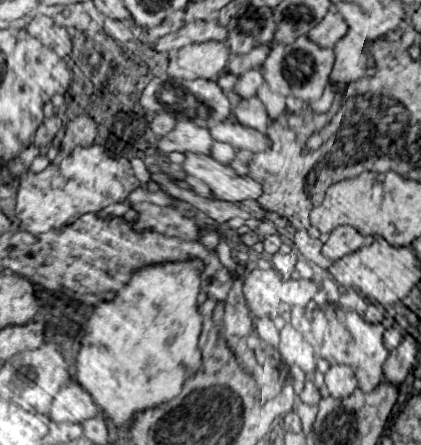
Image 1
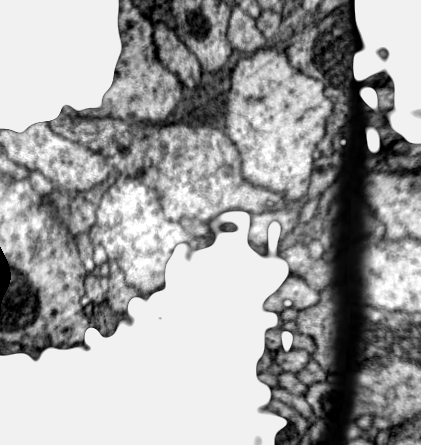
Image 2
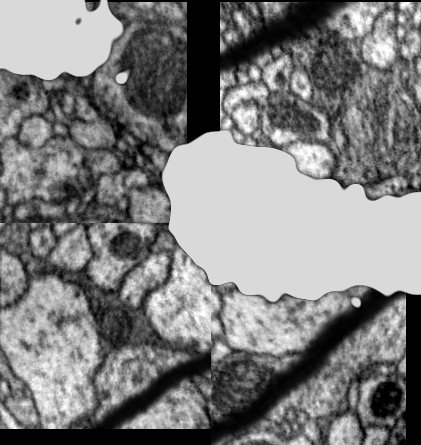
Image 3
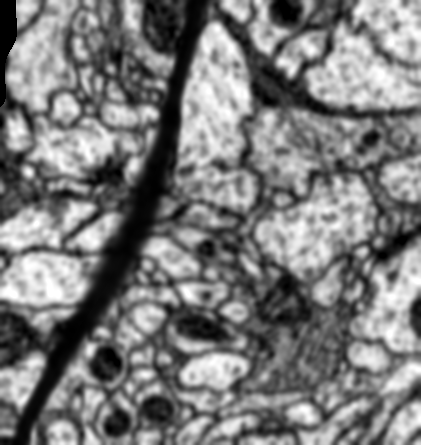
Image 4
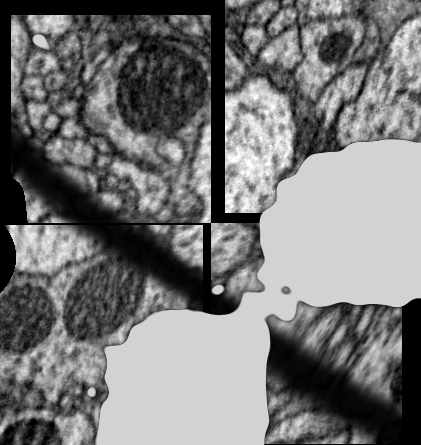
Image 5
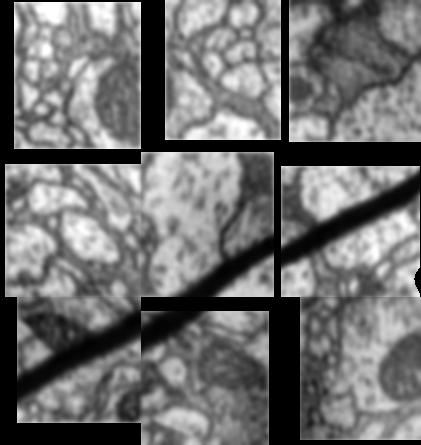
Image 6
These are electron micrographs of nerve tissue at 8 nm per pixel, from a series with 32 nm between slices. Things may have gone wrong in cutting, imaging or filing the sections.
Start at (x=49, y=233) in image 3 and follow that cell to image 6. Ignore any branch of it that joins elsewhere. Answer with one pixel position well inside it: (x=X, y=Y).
(x=213, y=63)

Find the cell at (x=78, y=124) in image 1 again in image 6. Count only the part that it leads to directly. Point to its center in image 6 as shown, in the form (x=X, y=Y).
(x=264, y=351)

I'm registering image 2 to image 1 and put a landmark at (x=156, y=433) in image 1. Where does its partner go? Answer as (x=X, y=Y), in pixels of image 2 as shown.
(x=313, y=48)

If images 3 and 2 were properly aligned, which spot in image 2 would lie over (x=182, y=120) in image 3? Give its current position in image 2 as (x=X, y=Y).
(x=333, y=94)

